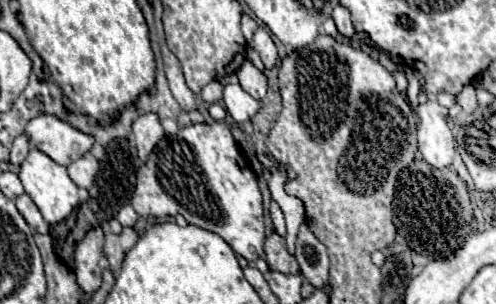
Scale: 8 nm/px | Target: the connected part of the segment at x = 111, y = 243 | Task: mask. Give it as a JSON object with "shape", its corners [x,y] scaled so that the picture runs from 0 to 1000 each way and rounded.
{"shape":[[[250,750],[250,763],[242,776],[226,770],[226,763],[214,763],[214,796],[210,796],[210,836],[222,862],[222,882],[230,895],[242,888],[242,868],[246,868],[246,849],[250,836],[274,803],[278,789],[278,770],[270,750]]]}

